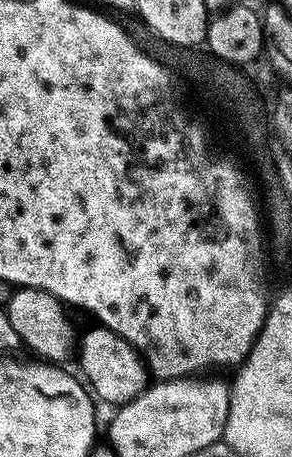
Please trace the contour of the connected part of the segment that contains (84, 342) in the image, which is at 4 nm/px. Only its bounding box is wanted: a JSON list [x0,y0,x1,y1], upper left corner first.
[76,326,148,406]

